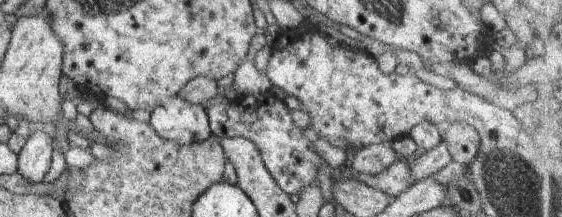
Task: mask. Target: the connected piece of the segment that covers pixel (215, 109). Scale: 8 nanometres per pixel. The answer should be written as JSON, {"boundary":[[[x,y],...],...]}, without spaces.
{"boundary":[[[272,92],[261,93],[263,108],[265,110],[265,120],[259,116],[255,118],[253,114],[247,114],[243,110],[245,104],[215,104],[206,112],[212,135],[217,138],[242,137],[250,139],[256,148],[263,154],[265,167],[269,170],[276,184],[289,196],[299,194],[305,186],[317,185],[317,174],[319,167],[323,166],[323,158],[317,154],[313,148],[313,143],[305,138],[297,124],[291,118],[291,110],[286,104]]]}

